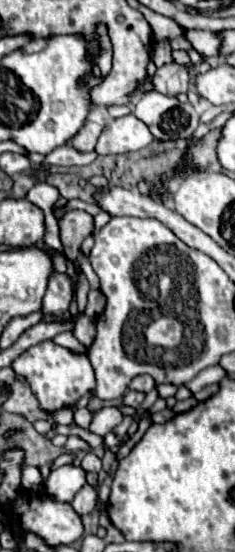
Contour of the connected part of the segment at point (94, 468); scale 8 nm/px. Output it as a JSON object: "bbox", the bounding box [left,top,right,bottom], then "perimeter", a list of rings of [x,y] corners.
{"bbox":[82,452,102,472],"perimeter":[[[88,452],[84,458],[82,458],[82,468],[86,472],[100,472],[102,470],[102,462],[100,458],[94,454],[94,452]]]}

